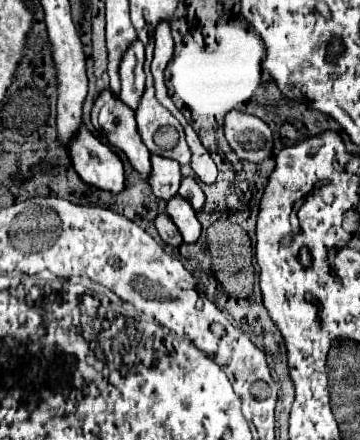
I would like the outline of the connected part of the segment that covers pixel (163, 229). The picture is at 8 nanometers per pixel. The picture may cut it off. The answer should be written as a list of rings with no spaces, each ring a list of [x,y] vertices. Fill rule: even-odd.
[[[160,214],[160,216],[156,216],[154,226],[156,226],[160,238],[162,238],[166,244],[170,244],[170,246],[180,246],[180,244],[182,244],[182,236],[180,236],[178,228],[174,226],[174,222],[170,220],[168,214]]]

